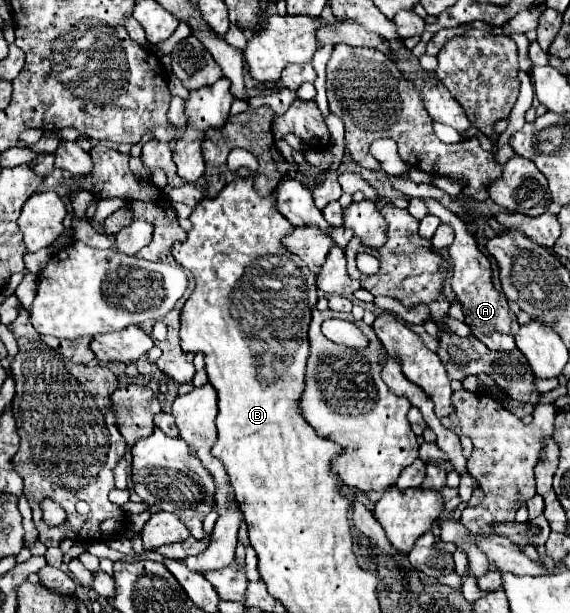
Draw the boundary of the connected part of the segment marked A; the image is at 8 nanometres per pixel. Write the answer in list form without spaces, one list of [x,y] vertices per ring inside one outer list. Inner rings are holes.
[[[423,199],[429,213],[437,215],[443,223],[451,225],[455,231],[455,241],[449,245],[449,257],[453,261],[453,277],[451,277],[451,285],[453,291],[457,295],[457,299],[463,305],[465,311],[465,323],[471,327],[473,335],[483,341],[489,349],[495,351],[507,351],[507,349],[515,349],[515,333],[519,331],[519,323],[515,313],[509,309],[507,297],[499,291],[495,291],[493,283],[491,283],[491,263],[489,259],[479,251],[475,237],[467,231],[465,221],[461,221],[455,213],[451,213],[449,209],[445,209],[439,201],[435,199]]]

